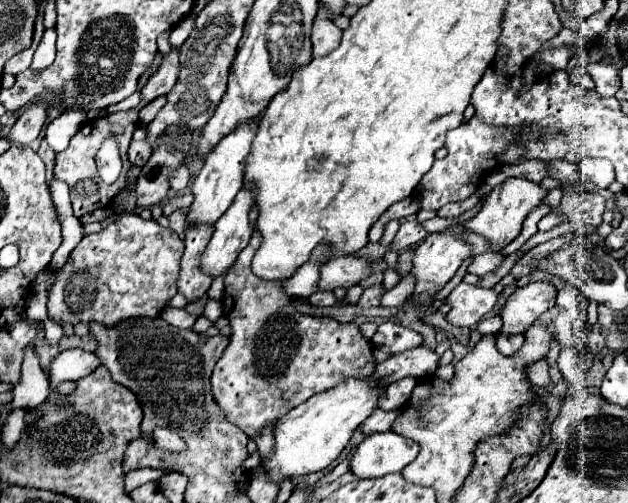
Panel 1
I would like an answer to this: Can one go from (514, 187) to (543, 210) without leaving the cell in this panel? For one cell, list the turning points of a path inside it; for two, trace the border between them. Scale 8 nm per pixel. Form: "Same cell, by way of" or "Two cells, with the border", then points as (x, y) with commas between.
Two cells, with the border (502, 253), (503, 248), (519, 236), (523, 222), (529, 215), (529, 212), (532, 212), (538, 205), (544, 204)

